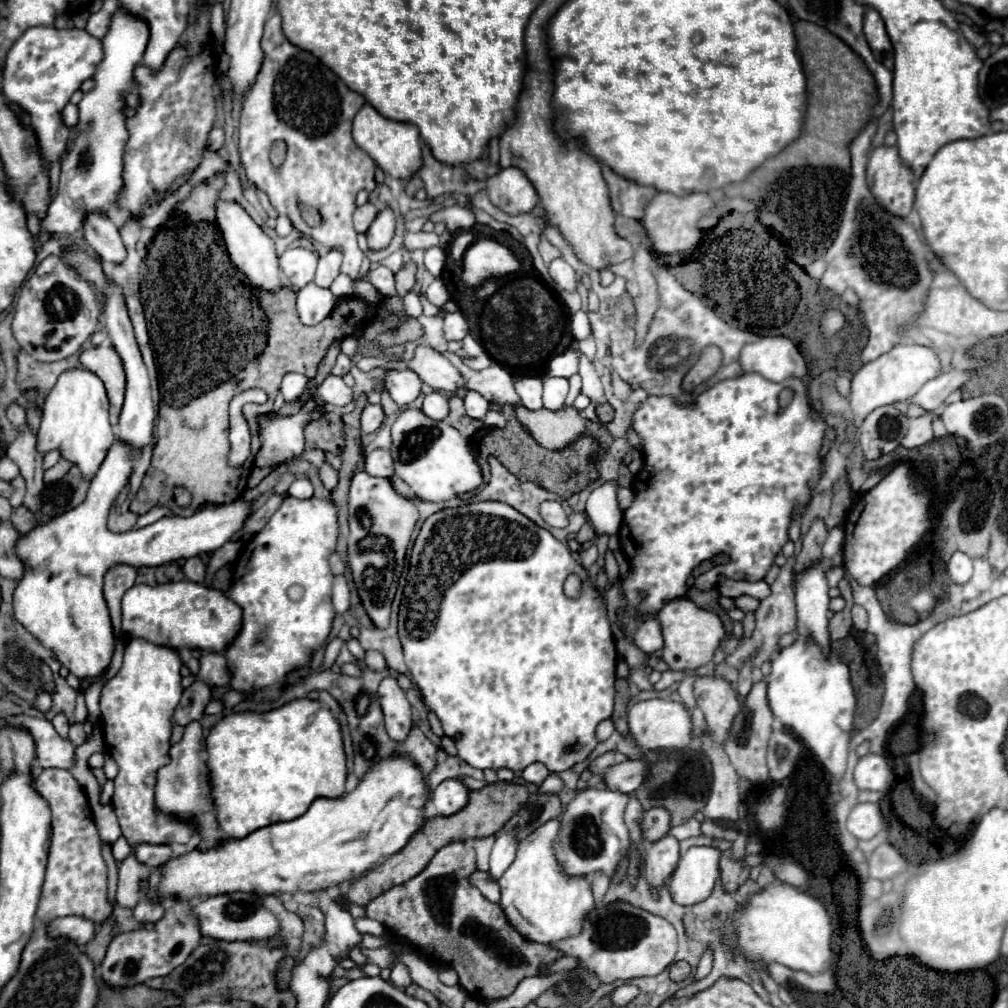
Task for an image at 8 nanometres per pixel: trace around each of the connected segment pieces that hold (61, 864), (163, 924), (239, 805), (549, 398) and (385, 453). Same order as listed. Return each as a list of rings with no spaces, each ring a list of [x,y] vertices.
[[[44,769],[33,780],[33,788],[51,808],[51,848],[37,918],[47,922],[59,916],[81,916],[97,924],[105,922],[113,912],[113,904],[107,900],[107,866],[101,856],[101,838],[93,822],[87,794],[70,772],[68,794],[60,769]]]
[[[173,902],[167,908],[165,916],[155,924],[157,926],[155,930],[139,928],[115,936],[101,964],[103,980],[115,988],[125,988],[125,986],[143,984],[155,976],[167,976],[179,964],[183,964],[183,960],[199,946],[201,940],[197,920],[189,914],[191,904],[193,902]]]
[[[297,698],[269,712],[237,712],[221,718],[205,738],[209,786],[221,830],[229,838],[243,838],[267,824],[299,818],[319,796],[345,794],[345,750],[337,718],[319,700]]]
[[[559,376],[543,378],[543,406],[545,408],[561,408],[565,404],[569,392],[569,380]]]
[[[377,448],[365,456],[365,472],[371,476],[383,476],[391,478],[393,476],[393,458],[389,450]]]

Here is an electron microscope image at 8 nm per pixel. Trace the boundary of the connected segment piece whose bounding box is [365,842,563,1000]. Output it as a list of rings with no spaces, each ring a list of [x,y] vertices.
[[[451,842],[435,854],[435,858],[421,874],[417,874],[405,884],[393,886],[391,890],[383,892],[375,900],[371,900],[365,910],[367,916],[381,922],[385,930],[395,936],[395,940],[403,940],[413,948],[421,950],[423,958],[427,958],[429,962],[439,960],[439,964],[455,968],[459,974],[459,984],[467,990],[471,998],[501,1000],[513,994],[513,990],[523,978],[543,974],[557,958],[563,956],[563,952],[547,944],[529,942],[527,938],[519,936],[519,932],[515,932],[515,928],[511,928],[509,920],[505,918],[503,908],[483,898],[483,894],[469,882],[469,876],[475,870],[475,850],[471,842]]]

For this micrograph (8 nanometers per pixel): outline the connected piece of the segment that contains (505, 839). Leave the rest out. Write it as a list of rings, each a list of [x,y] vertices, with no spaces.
[[[511,828],[507,832],[499,832],[491,850],[491,876],[497,880],[515,860],[515,852],[519,846],[519,828]]]

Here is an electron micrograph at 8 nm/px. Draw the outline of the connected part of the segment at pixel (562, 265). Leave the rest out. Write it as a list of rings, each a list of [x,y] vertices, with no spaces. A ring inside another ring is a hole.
[[[555,258],[551,264],[549,264],[549,276],[565,290],[575,290],[577,288],[577,276],[575,276],[575,270],[563,260],[563,258]]]

